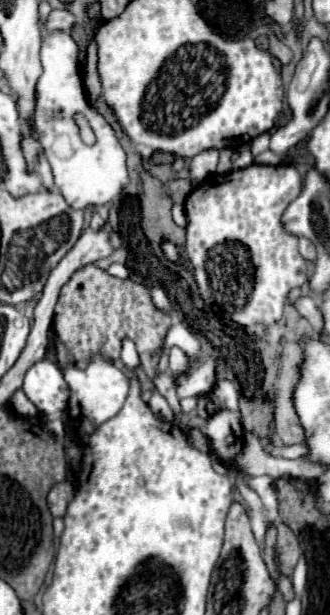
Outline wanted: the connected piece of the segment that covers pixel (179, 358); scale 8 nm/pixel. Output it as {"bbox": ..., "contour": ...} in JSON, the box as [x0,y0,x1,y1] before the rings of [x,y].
{"bbox":[169,348,189,378],"contour":[[[171,348],[171,354],[169,354],[169,370],[173,374],[173,378],[177,378],[181,372],[185,372],[189,368],[189,362],[187,362],[187,356],[181,352],[181,348]]]}

